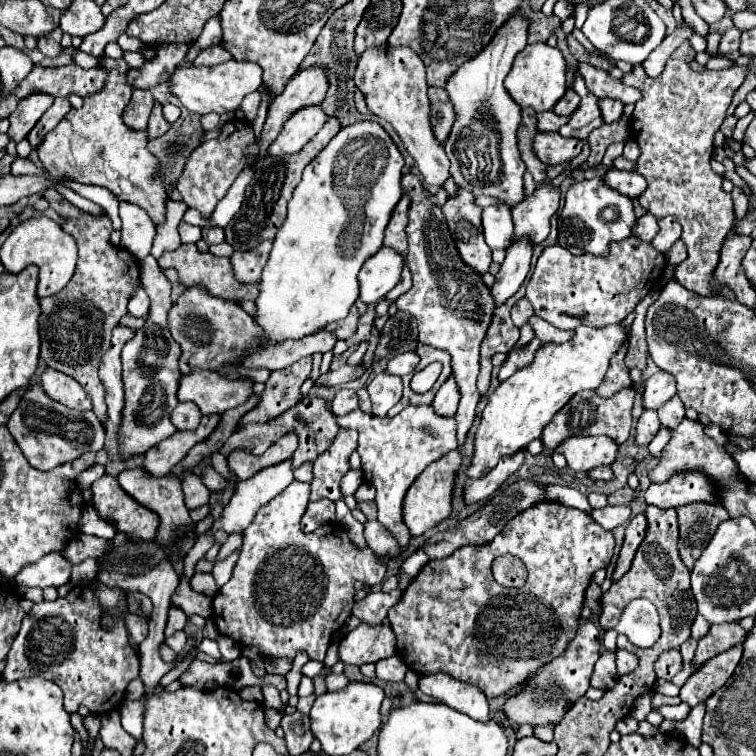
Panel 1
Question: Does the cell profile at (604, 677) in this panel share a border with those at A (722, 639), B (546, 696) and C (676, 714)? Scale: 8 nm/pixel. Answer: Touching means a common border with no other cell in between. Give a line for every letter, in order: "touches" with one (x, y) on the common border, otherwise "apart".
A: apart
B: touches (592, 670)
C: apart

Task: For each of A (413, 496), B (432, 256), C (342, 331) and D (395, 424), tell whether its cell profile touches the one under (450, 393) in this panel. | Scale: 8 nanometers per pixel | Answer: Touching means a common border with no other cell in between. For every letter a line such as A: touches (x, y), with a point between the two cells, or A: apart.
A: apart
B: touches (458, 392)
C: apart
D: touches (440, 415)

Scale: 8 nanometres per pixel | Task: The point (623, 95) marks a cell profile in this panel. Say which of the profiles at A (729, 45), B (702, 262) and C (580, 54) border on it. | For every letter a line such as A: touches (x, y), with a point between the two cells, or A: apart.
A: apart
B: touches (633, 87)
C: touches (594, 66)

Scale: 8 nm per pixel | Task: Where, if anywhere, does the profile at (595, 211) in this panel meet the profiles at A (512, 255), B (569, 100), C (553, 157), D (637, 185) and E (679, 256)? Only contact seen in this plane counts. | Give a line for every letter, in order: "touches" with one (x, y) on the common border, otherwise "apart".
A: apart
B: apart
C: apart
D: touches (615, 189)
E: apart

